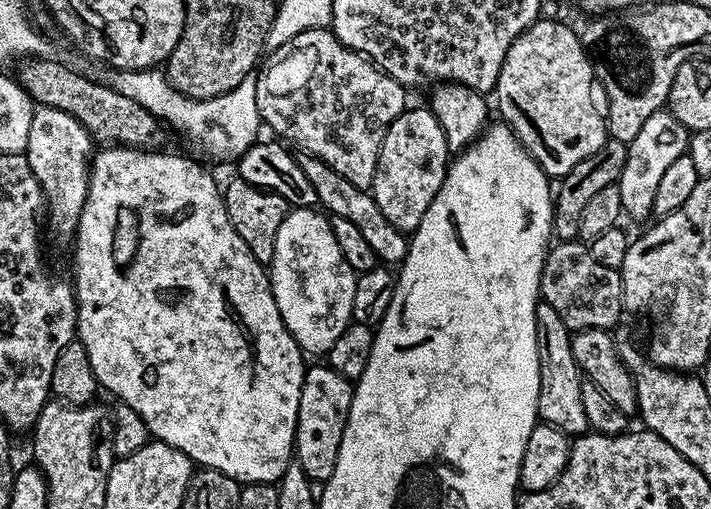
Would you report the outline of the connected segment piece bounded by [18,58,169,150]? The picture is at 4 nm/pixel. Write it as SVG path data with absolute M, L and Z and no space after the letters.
M28 58L20 66L18 79L20 86L28 92L28 97L37 105L66 110L70 118L78 118L97 145L145 150L160 150L167 145L164 143L169 133L165 125L154 114L150 114L146 106L138 106L134 98L118 94L118 90L106 86L99 79L92 80L91 75L78 74L67 63L59 64L56 58Z

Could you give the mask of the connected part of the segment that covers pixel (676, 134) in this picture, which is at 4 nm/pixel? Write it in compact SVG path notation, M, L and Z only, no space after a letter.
M661 110L645 116L642 122L642 130L632 139L628 145L626 154L626 166L622 166L622 174L619 178L620 193L622 194L622 206L625 213L636 220L644 220L653 215L654 194L658 191L658 181L666 169L672 165L674 158L685 155L688 150L690 133L688 129L674 118L672 113Z

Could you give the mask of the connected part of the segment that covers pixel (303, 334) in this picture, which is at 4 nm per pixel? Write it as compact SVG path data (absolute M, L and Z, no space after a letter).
M292 208L288 217L278 226L278 238L274 242L274 258L270 265L270 279L274 302L286 330L300 347L301 353L320 352L327 354L330 346L342 335L348 325L353 323L354 286L358 273L352 269L350 262L342 255L342 249L334 238L331 219L323 211L311 208Z

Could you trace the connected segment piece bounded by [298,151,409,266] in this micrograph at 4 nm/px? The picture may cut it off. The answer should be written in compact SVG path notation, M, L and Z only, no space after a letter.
M301 151L298 159L303 173L310 181L310 186L314 186L316 204L325 213L346 218L349 222L354 222L358 226L359 232L370 242L370 247L374 249L377 261L384 266L399 266L403 264L408 253L409 237L398 230L398 226L392 225L387 218L382 215L382 210L378 210L378 202L374 202L371 191L354 186L354 182L346 182L342 174L338 174L326 162L310 152Z

